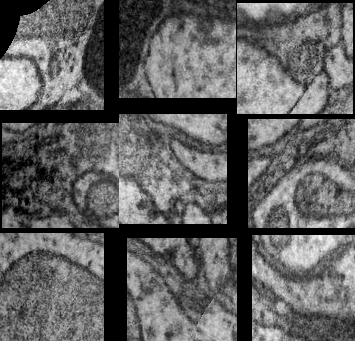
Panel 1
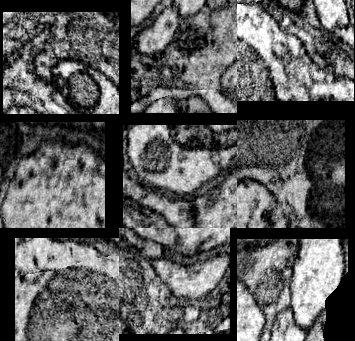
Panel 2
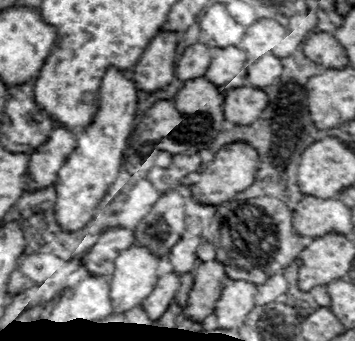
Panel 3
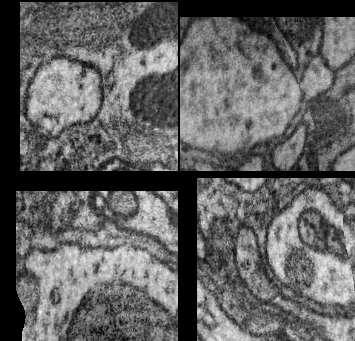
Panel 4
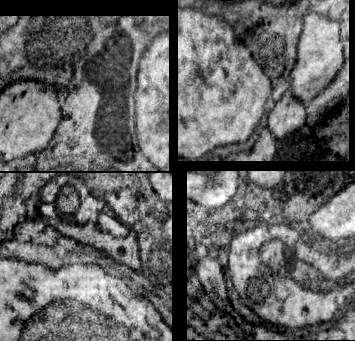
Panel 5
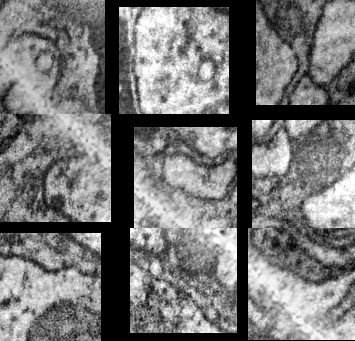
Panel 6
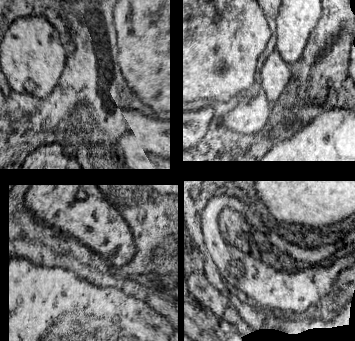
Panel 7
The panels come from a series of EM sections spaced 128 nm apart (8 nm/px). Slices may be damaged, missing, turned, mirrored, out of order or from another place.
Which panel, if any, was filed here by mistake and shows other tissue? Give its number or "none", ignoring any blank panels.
3

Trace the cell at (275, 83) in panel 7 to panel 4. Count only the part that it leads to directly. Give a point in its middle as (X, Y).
(318, 78)

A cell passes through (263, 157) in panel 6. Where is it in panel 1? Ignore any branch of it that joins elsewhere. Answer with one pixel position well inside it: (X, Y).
(309, 105)

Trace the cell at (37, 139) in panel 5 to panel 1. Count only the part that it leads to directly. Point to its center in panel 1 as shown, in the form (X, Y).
(5, 86)

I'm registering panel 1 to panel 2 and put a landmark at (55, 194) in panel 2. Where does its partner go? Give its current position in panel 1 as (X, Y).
(204, 59)

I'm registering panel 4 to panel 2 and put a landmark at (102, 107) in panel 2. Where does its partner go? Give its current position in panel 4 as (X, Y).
(148, 219)

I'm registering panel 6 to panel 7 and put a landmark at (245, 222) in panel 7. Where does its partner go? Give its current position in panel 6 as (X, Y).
(278, 239)

